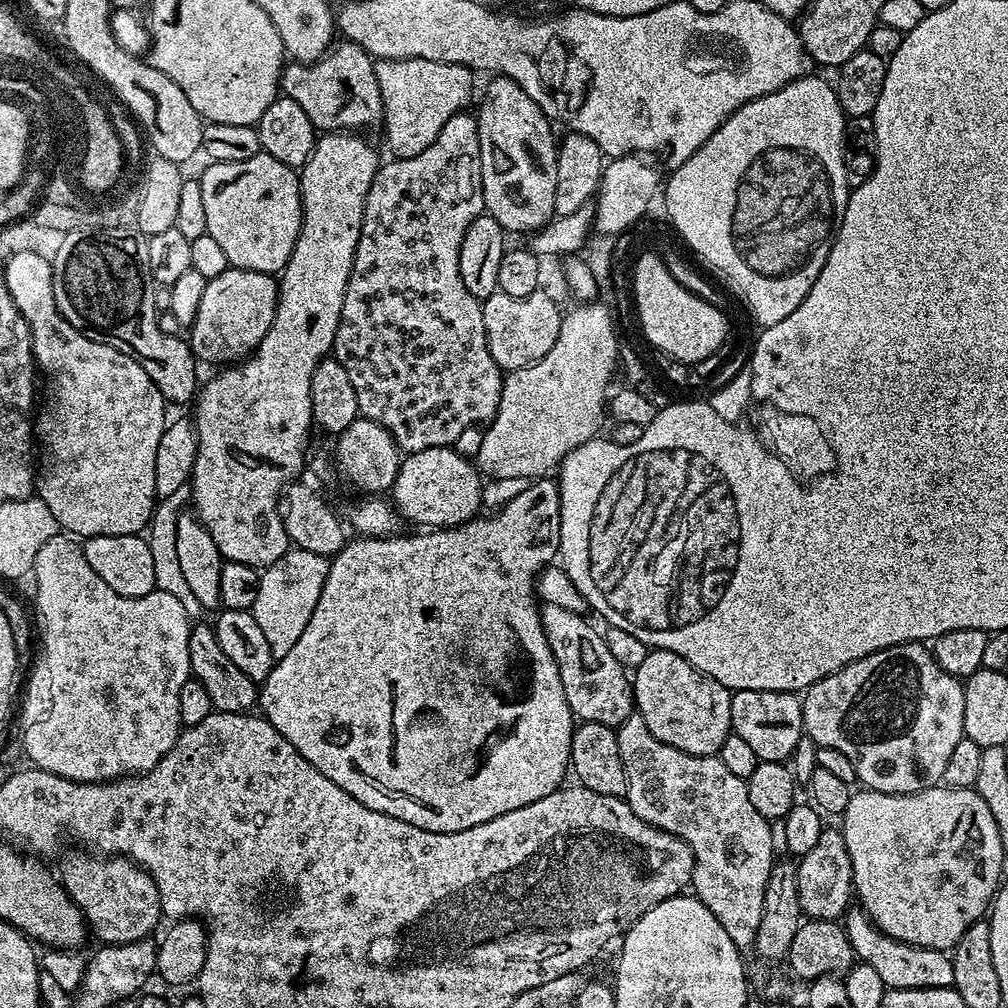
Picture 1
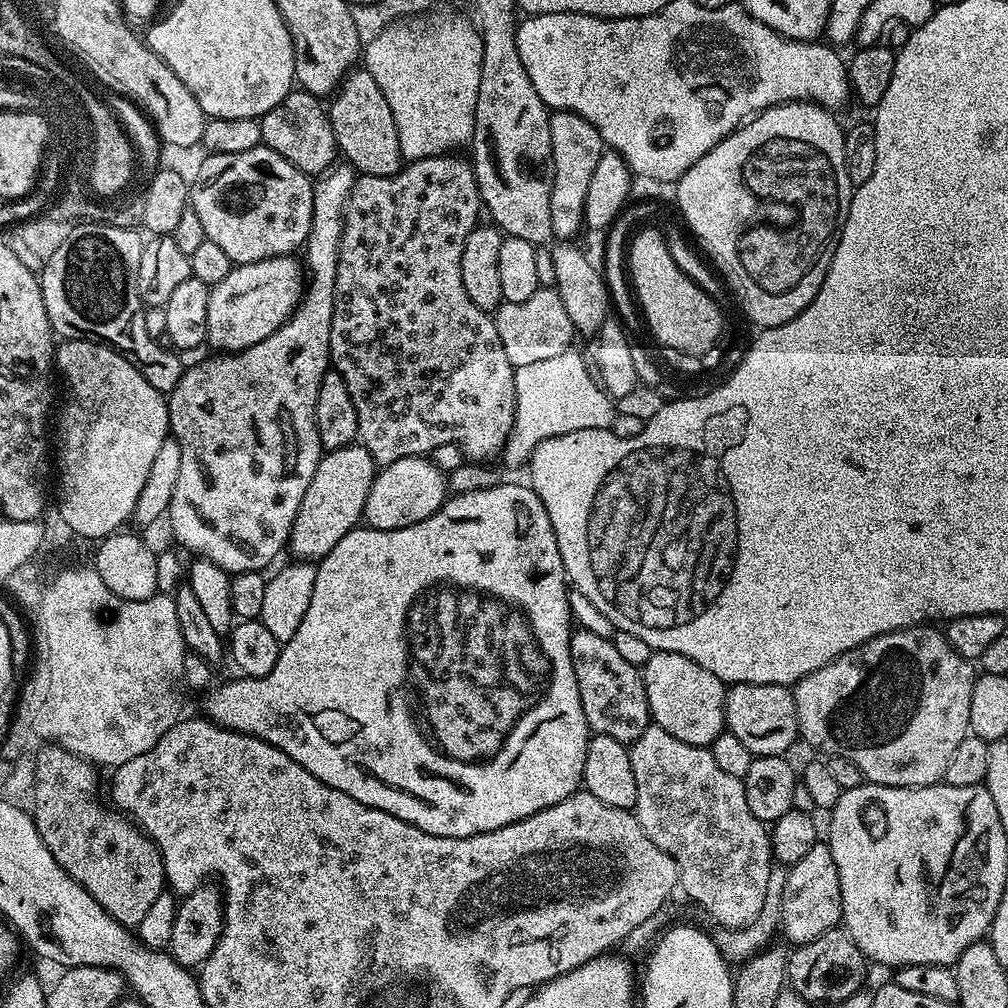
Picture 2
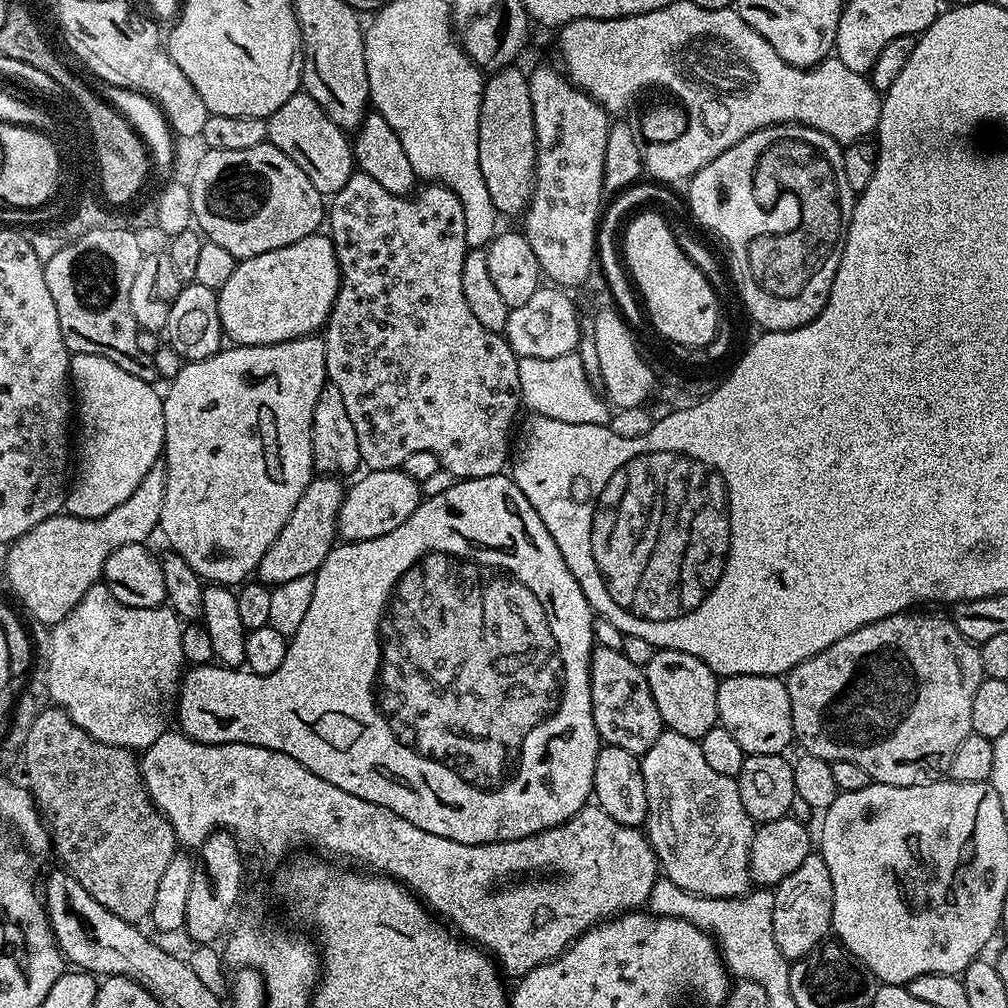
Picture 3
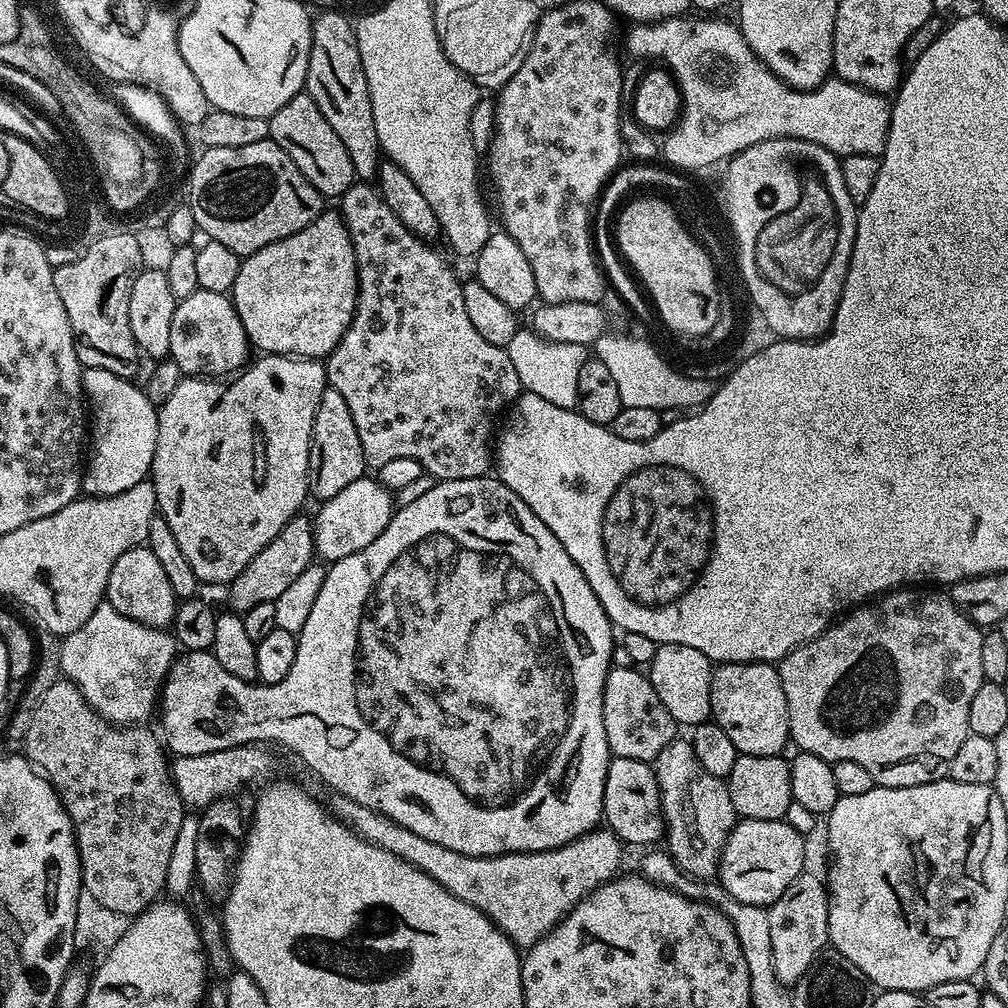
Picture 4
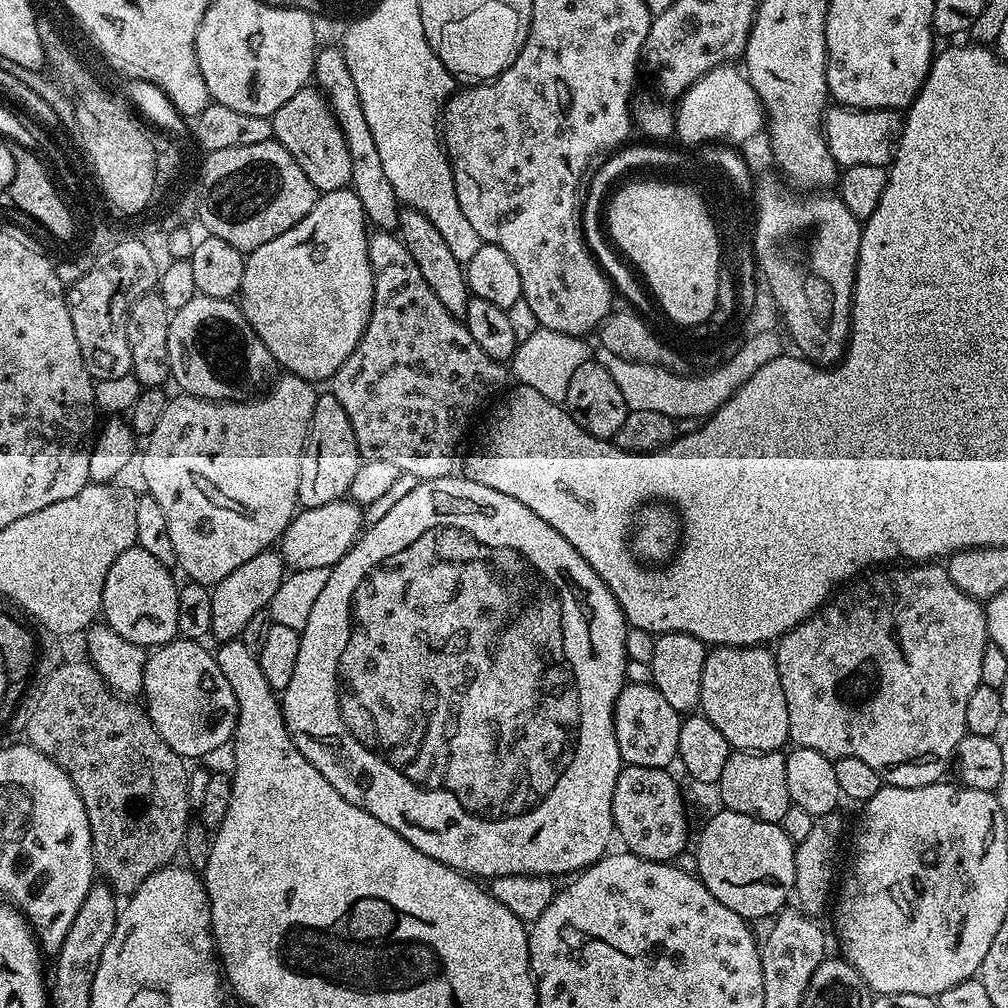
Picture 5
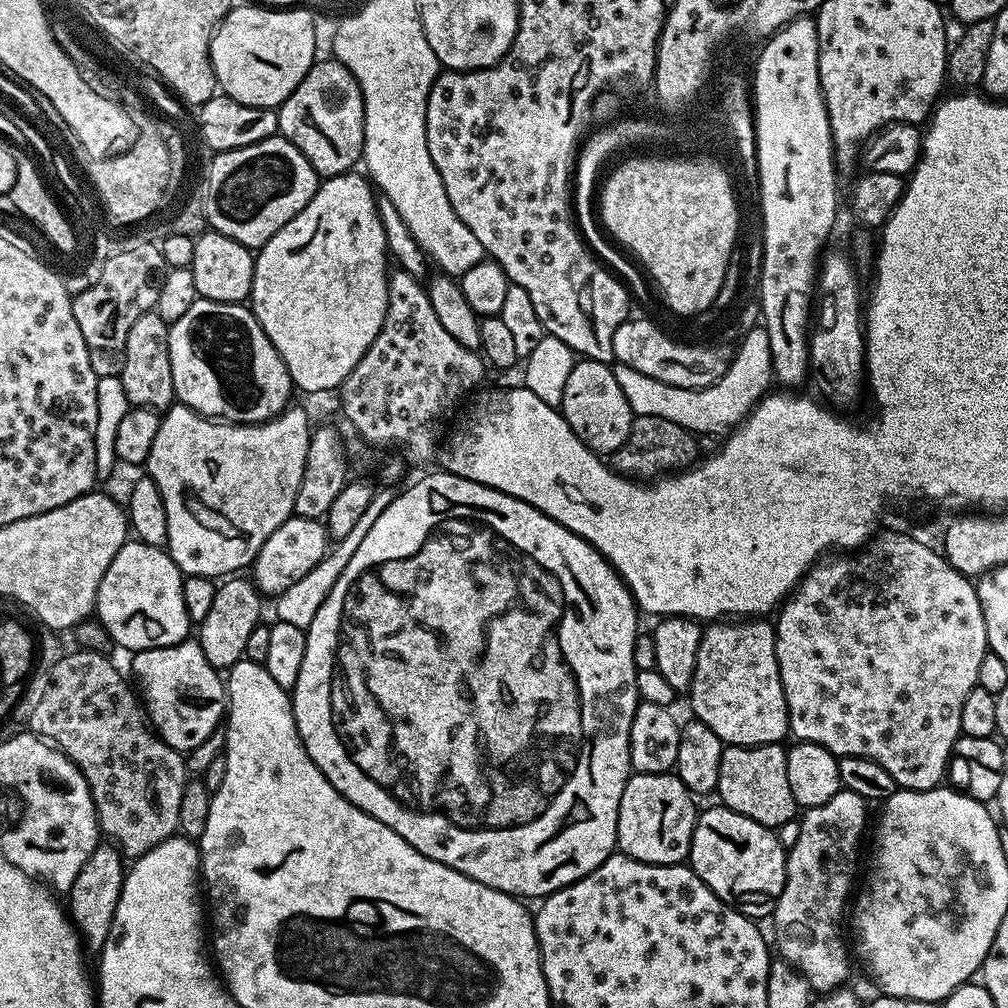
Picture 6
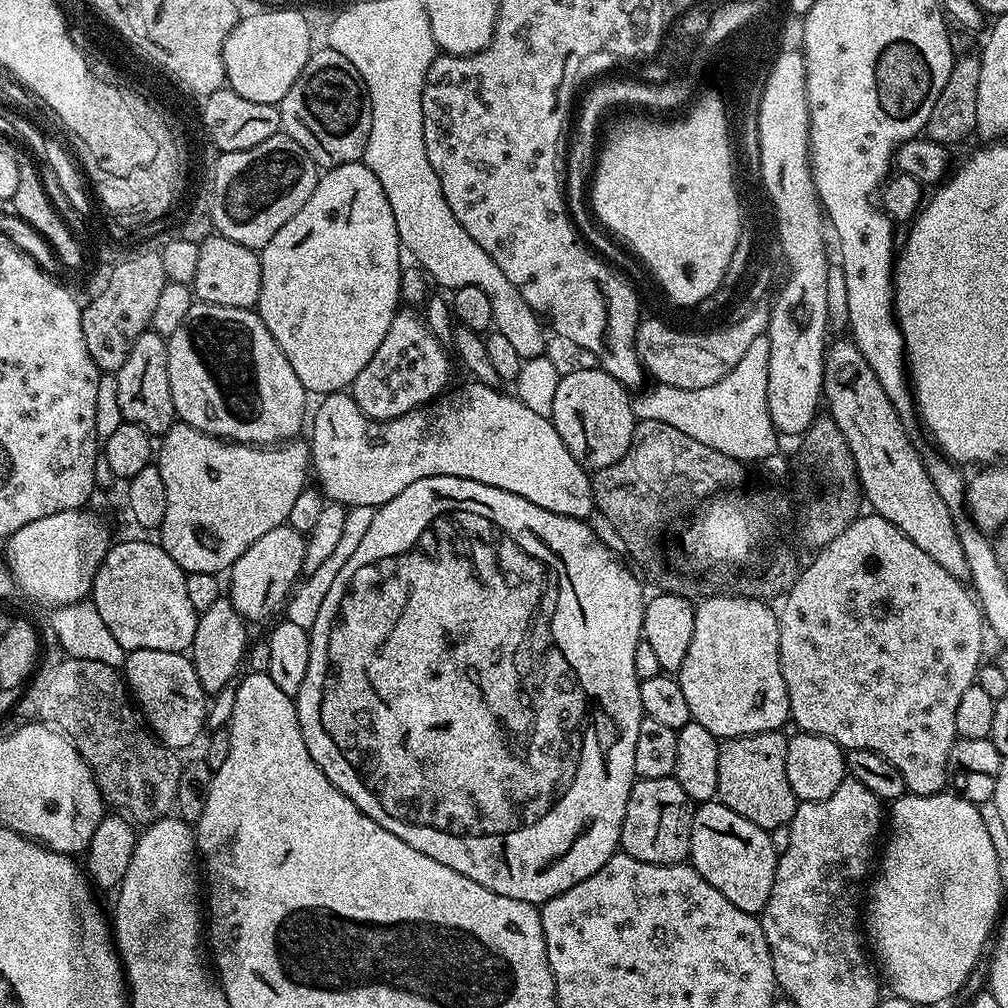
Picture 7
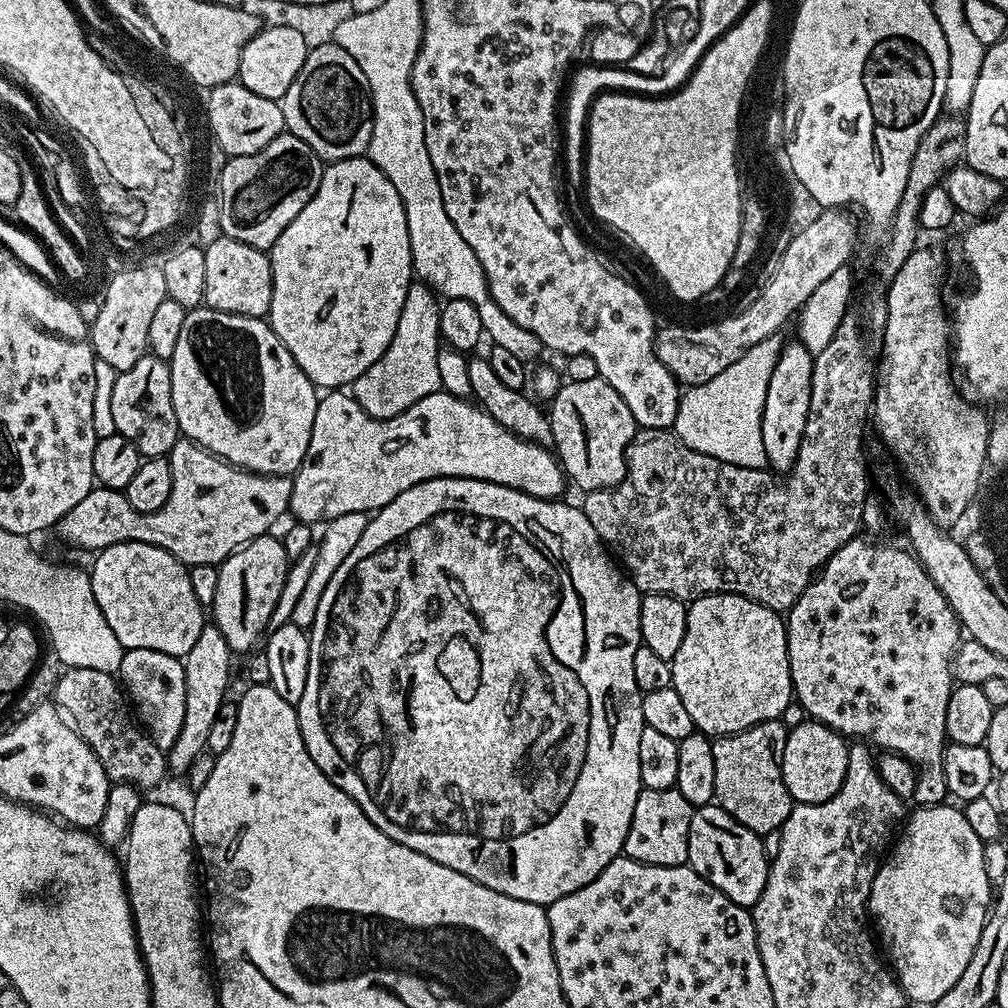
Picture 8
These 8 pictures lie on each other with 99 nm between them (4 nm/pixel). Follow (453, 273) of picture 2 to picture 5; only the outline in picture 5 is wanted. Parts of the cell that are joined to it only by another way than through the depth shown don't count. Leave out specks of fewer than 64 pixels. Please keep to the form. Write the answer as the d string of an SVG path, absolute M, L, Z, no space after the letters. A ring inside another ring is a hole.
M379 230L373 231L368 238L368 257L372 263L372 273L374 274L374 298L372 299L372 313L368 319L368 325L366 330L362 334L362 338L358 342L358 346L354 346L354 354L350 354L350 358L346 358L346 362L342 362L342 366L338 366L338 370L333 374L330 381L330 390L334 394L334 398L338 398L338 402L342 405L342 410L346 410L346 418L350 418L350 426L354 426L354 438L358 442L358 450L361 457L365 461L377 459L379 461L390 462L391 464L398 466L400 471L406 474L414 474L417 481L421 480L433 480L434 478L446 478L447 476L455 476L461 471L462 468L462 456L461 453L456 453L460 448L460 443L464 440L464 435L468 432L468 427L472 424L472 415L487 402L488 396L492 396L500 387L504 384L504 372L506 376L506 368L501 361L490 358L490 354L486 354L486 350L482 350L482 346L478 346L478 342L474 342L474 338L470 338L470 330L466 327L463 319L454 317L450 314L450 310L446 310L446 306L442 306L442 302L438 300L437 295L434 294L434 290L430 290L429 283L426 282L426 278L422 278L422 270L418 270L418 262L414 262L414 258L410 258L410 250L406 250L404 243L400 241L399 235L396 232L382 232Z

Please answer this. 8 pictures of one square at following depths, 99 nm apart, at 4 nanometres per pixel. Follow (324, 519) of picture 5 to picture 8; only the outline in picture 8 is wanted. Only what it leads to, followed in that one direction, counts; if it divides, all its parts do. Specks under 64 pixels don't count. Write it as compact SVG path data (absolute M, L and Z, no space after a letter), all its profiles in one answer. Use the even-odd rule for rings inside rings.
M276 534L254 538L219 565L218 590L210 605L210 620L222 638L226 638L233 653L251 653L257 647L256 639L265 635L270 614L274 612L283 583L286 582L289 565L283 539Z

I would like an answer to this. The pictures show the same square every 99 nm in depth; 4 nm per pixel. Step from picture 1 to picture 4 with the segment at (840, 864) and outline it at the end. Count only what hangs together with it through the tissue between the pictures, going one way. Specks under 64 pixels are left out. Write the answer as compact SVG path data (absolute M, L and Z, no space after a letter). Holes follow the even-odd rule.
M805 870L786 886L782 898L770 905L768 917L770 918L770 954L774 958L774 974L778 982L785 986L794 986L806 974L806 970L816 961L828 944L828 897L829 889L815 876L811 870Z

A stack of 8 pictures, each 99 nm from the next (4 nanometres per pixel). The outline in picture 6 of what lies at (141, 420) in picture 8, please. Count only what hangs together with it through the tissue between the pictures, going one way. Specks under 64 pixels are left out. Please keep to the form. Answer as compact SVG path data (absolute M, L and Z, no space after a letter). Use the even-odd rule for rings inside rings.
M155 310L142 314L142 318L130 326L130 334L126 338L126 358L119 375L129 405L167 410L176 400L174 374L170 370L169 327Z

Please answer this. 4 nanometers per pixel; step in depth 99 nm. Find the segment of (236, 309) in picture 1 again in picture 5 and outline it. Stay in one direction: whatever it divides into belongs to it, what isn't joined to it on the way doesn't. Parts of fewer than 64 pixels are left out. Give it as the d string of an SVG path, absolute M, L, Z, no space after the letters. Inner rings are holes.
M351 187L339 188L317 195L314 210L310 210L310 214L306 214L306 218L302 218L302 222L298 222L298 226L290 226L290 230L286 230L286 234L278 234L278 238L266 242L266 246L258 246L258 250L247 253L242 274L242 286L238 293L240 313L250 322L250 326L256 331L258 338L262 338L266 350L270 350L273 361L279 367L280 364L284 367L285 373L301 376L309 382L317 382L316 380L328 382L338 370L338 366L342 366L342 362L346 362L346 358L350 358L350 354L354 354L354 346L358 346L368 325L374 298L374 274L368 257L369 235L368 215L362 210L362 202L358 202L358 194L353 192Z

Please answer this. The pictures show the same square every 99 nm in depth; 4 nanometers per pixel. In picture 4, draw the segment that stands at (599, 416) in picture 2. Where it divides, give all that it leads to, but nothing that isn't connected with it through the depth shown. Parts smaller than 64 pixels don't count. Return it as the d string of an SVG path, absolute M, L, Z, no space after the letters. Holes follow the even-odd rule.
M518 330L506 347L514 370L518 370L523 391L538 394L538 398L546 398L546 402L554 402L554 406L575 409L579 405L578 374L584 360L590 356L585 345L544 340L537 332Z

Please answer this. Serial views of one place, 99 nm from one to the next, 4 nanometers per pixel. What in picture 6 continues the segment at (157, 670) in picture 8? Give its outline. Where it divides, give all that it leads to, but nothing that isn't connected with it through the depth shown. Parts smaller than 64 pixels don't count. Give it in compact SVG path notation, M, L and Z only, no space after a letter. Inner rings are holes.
M189 638L174 646L147 648L135 653L131 659L132 672L136 675L134 684L138 689L142 707L156 735L163 738L176 752L187 754L193 748L201 746L216 728L225 723L228 706L226 680L217 668L210 666L210 662L206 662L206 654L202 654L199 639Z

